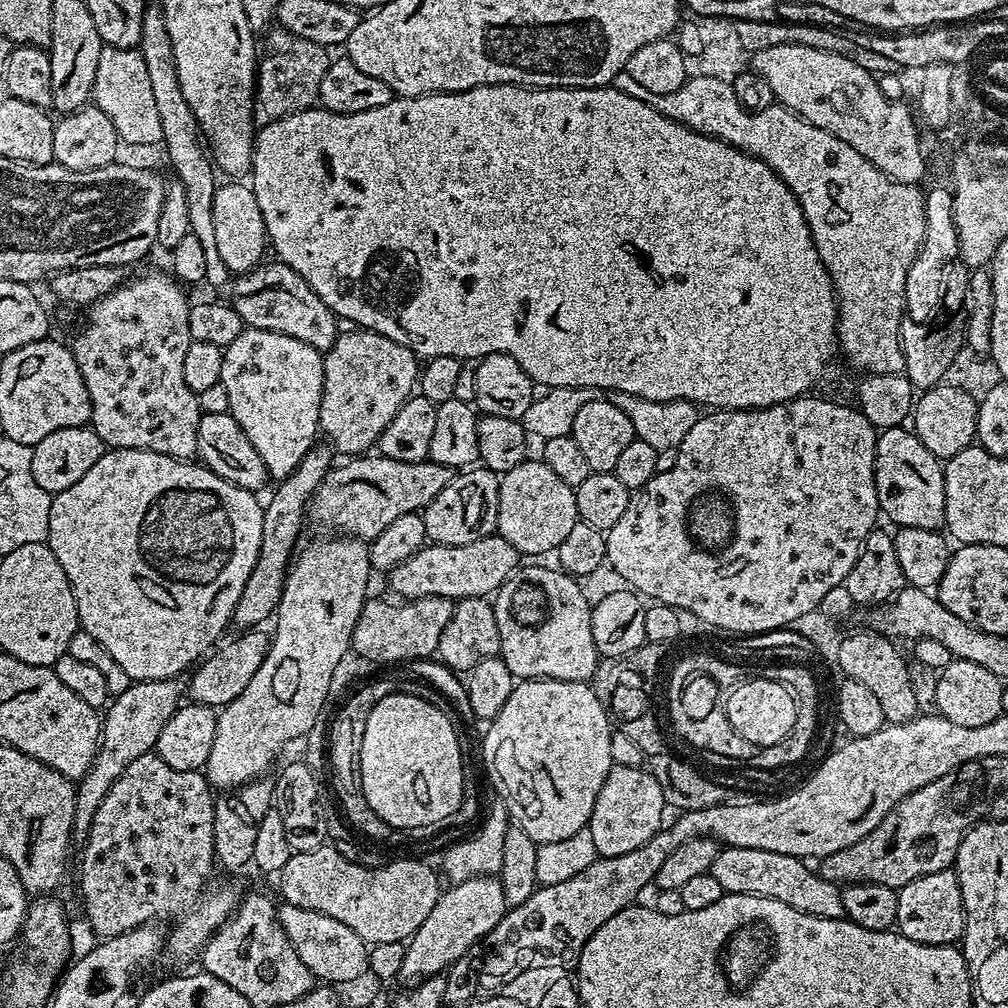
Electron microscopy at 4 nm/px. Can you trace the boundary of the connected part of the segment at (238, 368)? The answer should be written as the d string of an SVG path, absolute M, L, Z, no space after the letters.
M245 327L244 331L224 349L220 383L226 386L228 411L242 426L246 438L250 438L254 450L266 466L269 477L279 482L294 471L298 462L306 456L306 450L317 443L320 432L320 407L322 406L322 382L324 381L324 357L314 346L298 342L286 334L274 330Z

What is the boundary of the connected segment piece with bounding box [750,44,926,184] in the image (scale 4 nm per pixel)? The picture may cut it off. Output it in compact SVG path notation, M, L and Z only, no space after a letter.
M788 44L769 46L767 50L751 53L750 60L752 60L751 71L757 72L759 76L766 78L766 82L770 82L770 90L774 90L777 105L789 108L806 122L818 126L818 130L826 130L834 134L834 138L842 138L846 146L858 150L862 158L869 160L891 180L897 180L900 184L916 184L923 178L926 159L920 148L917 117L911 107L907 108L907 103L887 100L875 75L857 63L850 62L849 58L842 58L839 54L814 49L811 46Z

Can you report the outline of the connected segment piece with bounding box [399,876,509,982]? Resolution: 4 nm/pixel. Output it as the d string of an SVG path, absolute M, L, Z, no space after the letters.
M478 876L461 884L452 884L449 889L449 892L448 889L441 891L426 922L422 922L407 941L406 959L402 961L399 975L401 981L419 982L429 976L447 973L452 963L466 954L466 950L479 944L490 930L494 930L494 926L498 926L498 922L502 922L509 909L499 879L492 876Z

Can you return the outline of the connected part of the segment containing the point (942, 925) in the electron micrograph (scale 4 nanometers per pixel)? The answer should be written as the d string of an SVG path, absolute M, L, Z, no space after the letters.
M943 868L940 872L919 876L914 882L902 886L896 893L898 914L895 927L901 936L910 938L919 944L942 946L955 945L964 939L964 907L962 890L952 868Z

